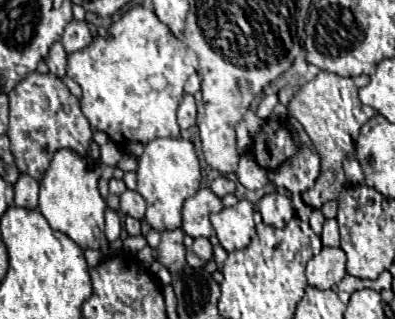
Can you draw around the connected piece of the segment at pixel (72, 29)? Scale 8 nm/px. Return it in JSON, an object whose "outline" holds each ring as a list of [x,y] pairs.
{"outline":[[[71,21],[61,39],[61,43],[69,55],[83,51],[91,41],[93,41],[93,37],[91,37],[91,31],[85,21]]]}

